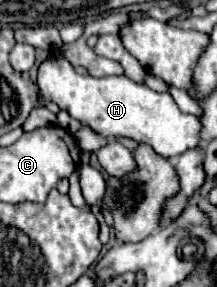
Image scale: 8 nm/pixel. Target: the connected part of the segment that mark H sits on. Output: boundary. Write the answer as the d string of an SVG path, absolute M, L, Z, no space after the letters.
M54 54L38 66L36 84L44 100L58 104L60 110L68 112L104 138L132 138L152 146L152 150L164 158L180 156L188 148L198 146L200 120L180 112L168 92L154 92L146 84L134 84L126 76L94 78L90 74L78 74L66 58Z

